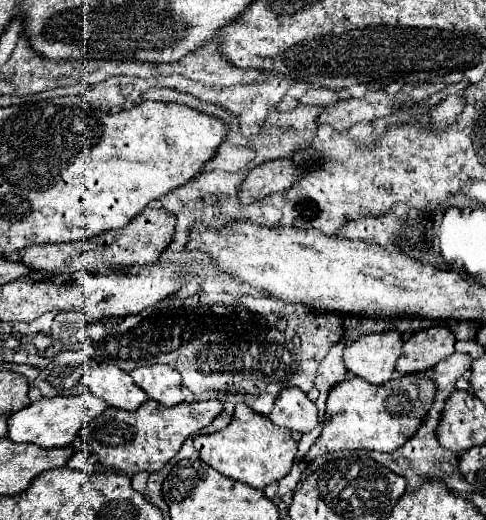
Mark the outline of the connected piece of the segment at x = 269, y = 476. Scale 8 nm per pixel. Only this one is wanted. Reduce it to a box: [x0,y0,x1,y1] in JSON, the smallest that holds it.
[194,405,298,489]

